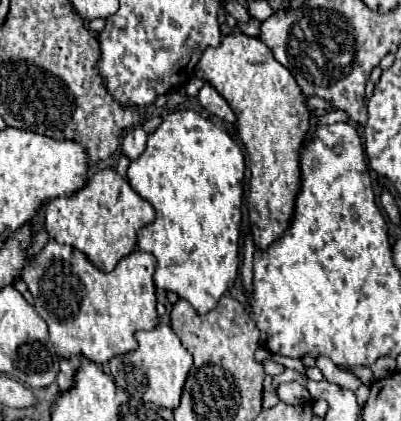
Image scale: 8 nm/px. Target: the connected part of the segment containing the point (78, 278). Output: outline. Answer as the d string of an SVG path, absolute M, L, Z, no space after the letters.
M51 239L43 247L43 253L23 269L23 281L35 299L35 311L49 327L57 355L63 359L81 355L87 361L101 365L117 355L135 351L135 331L153 329L159 323L153 271L155 257L133 251L123 257L111 273L103 273L93 267L81 251Z

